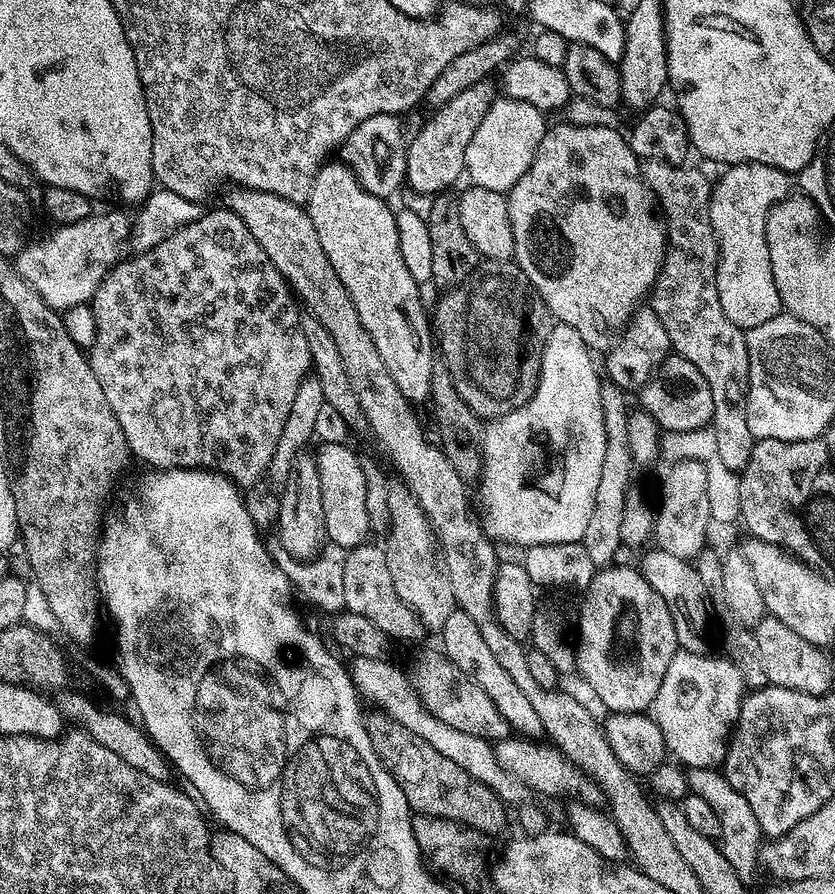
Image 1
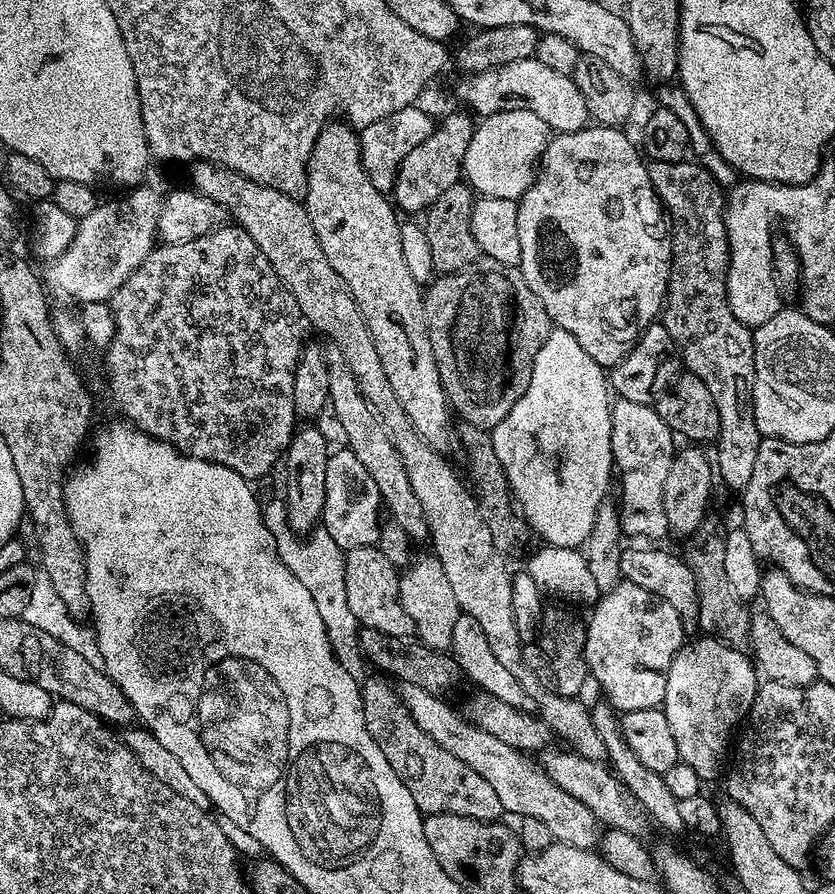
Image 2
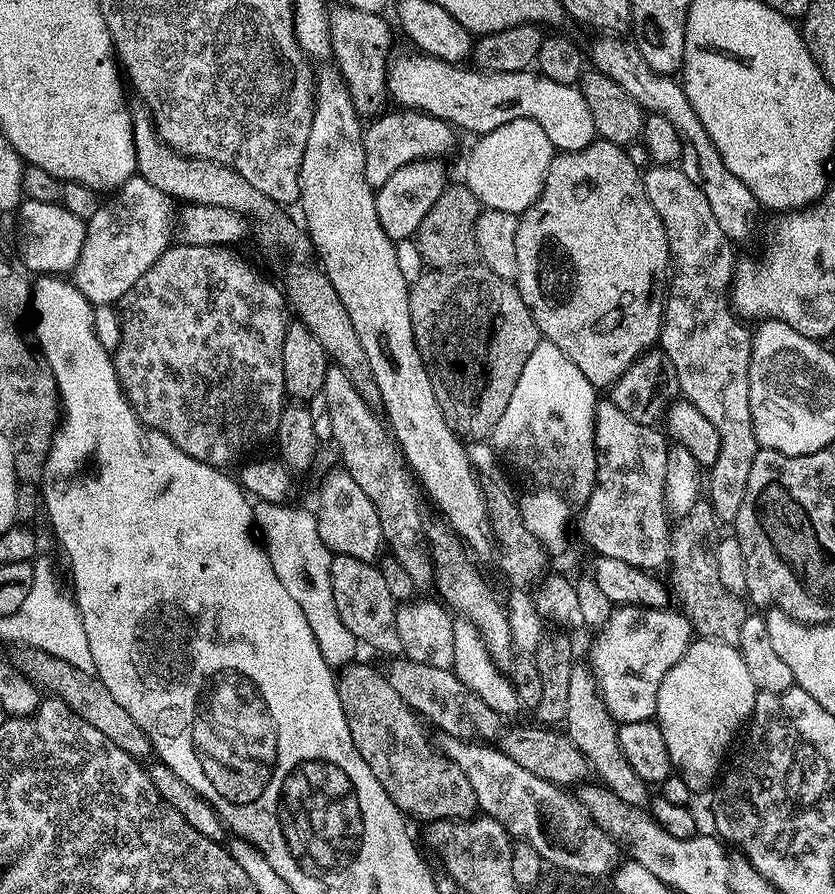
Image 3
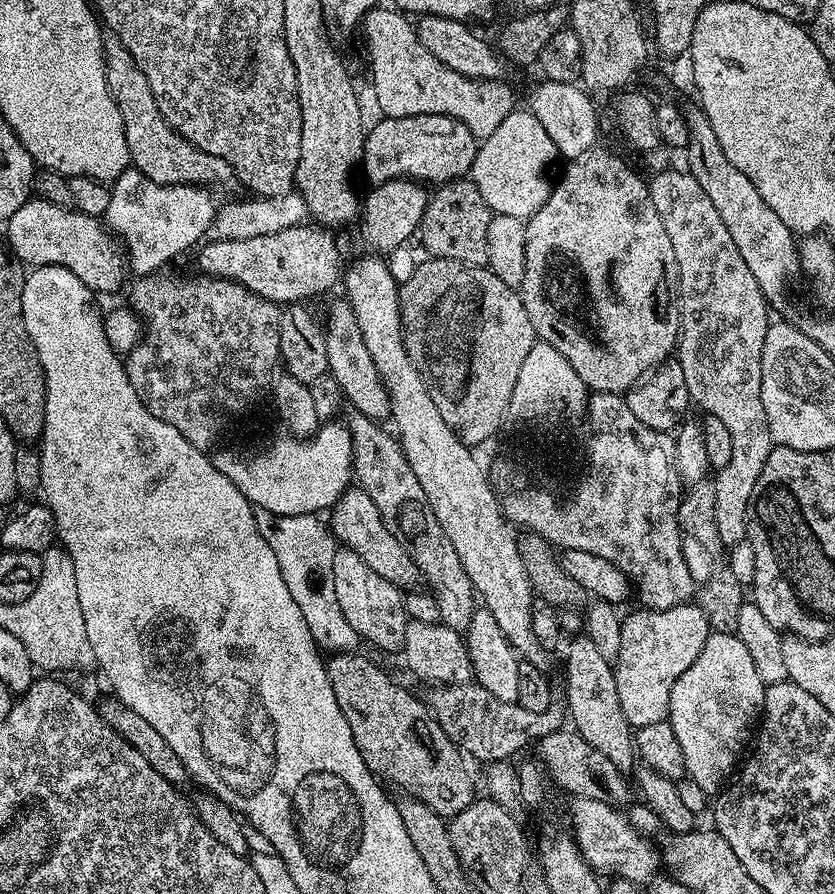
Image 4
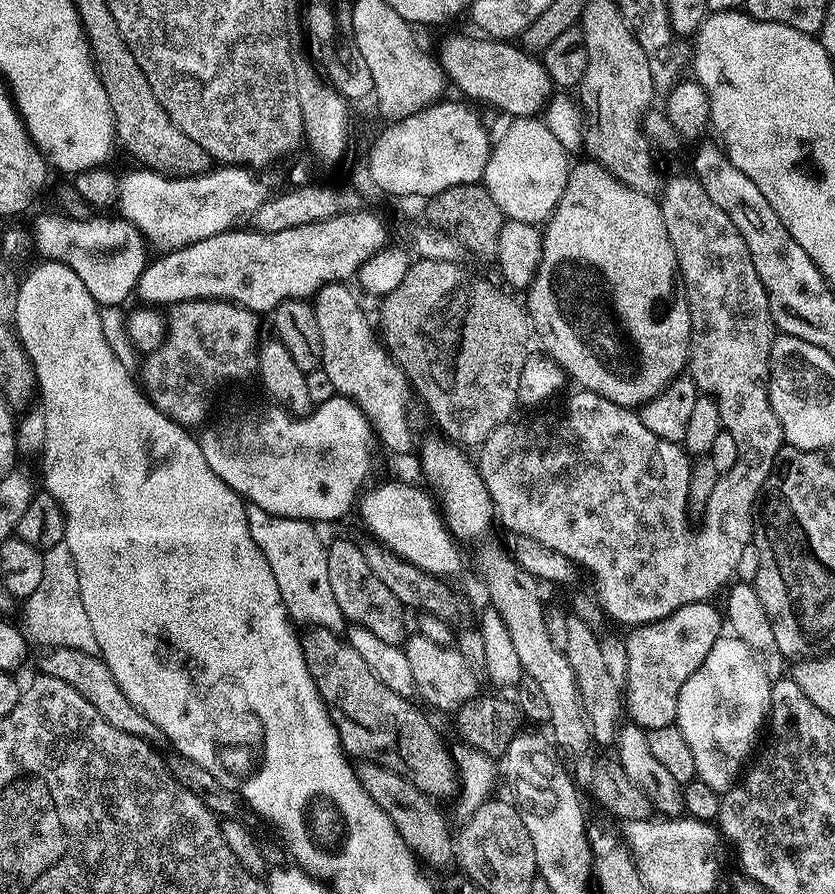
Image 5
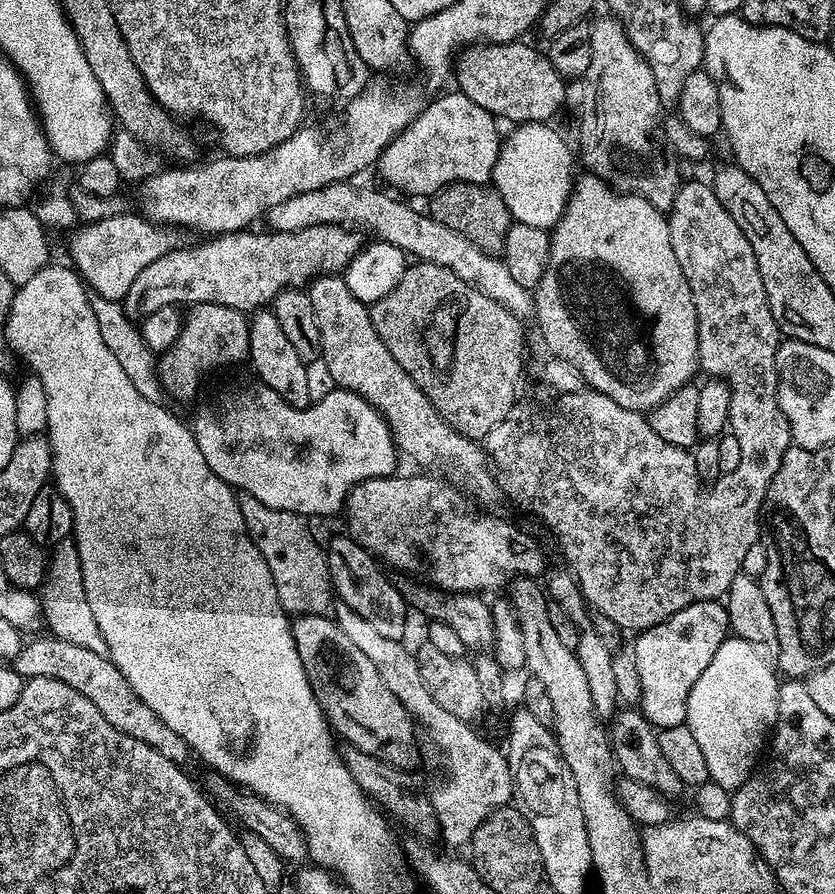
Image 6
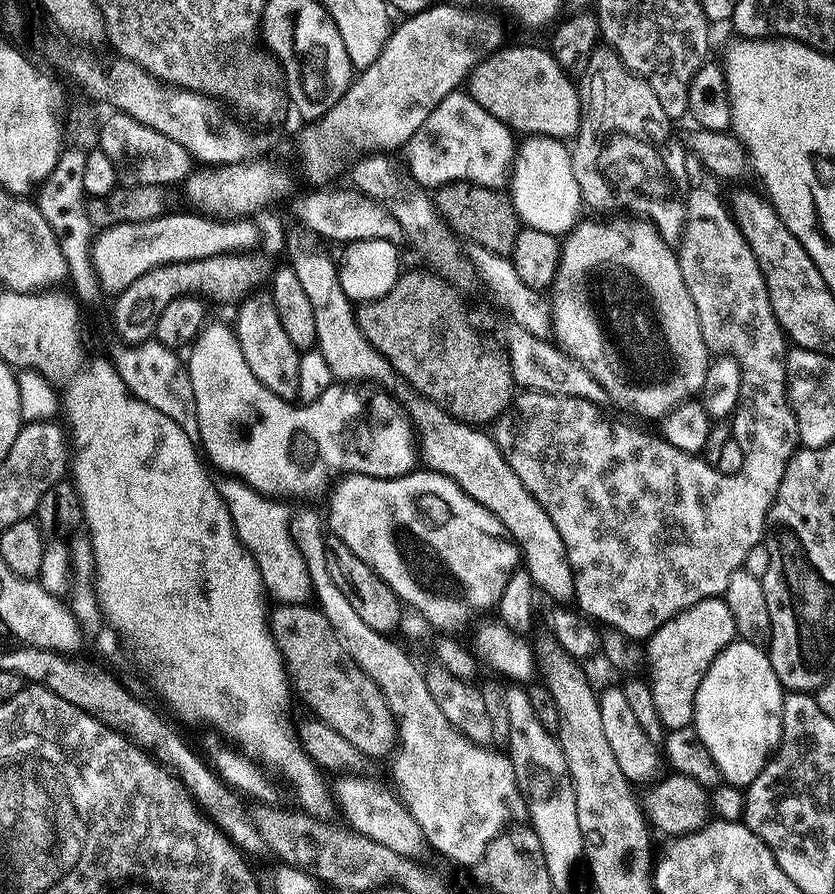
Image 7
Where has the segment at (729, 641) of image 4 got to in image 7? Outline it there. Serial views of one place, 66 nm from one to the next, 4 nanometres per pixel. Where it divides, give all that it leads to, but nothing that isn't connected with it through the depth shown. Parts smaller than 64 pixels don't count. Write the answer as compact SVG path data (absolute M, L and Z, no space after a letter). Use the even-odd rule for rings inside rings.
M741 638L726 645L718 654L718 658L710 662L706 674L700 679L698 694L694 698L692 724L698 738L702 738L702 746L710 750L710 758L714 758L718 766L721 781L733 784L741 790L747 789L748 784L758 778L782 738L782 706L786 689L780 685L778 674L774 674L774 666L767 651L760 647L759 643Z

